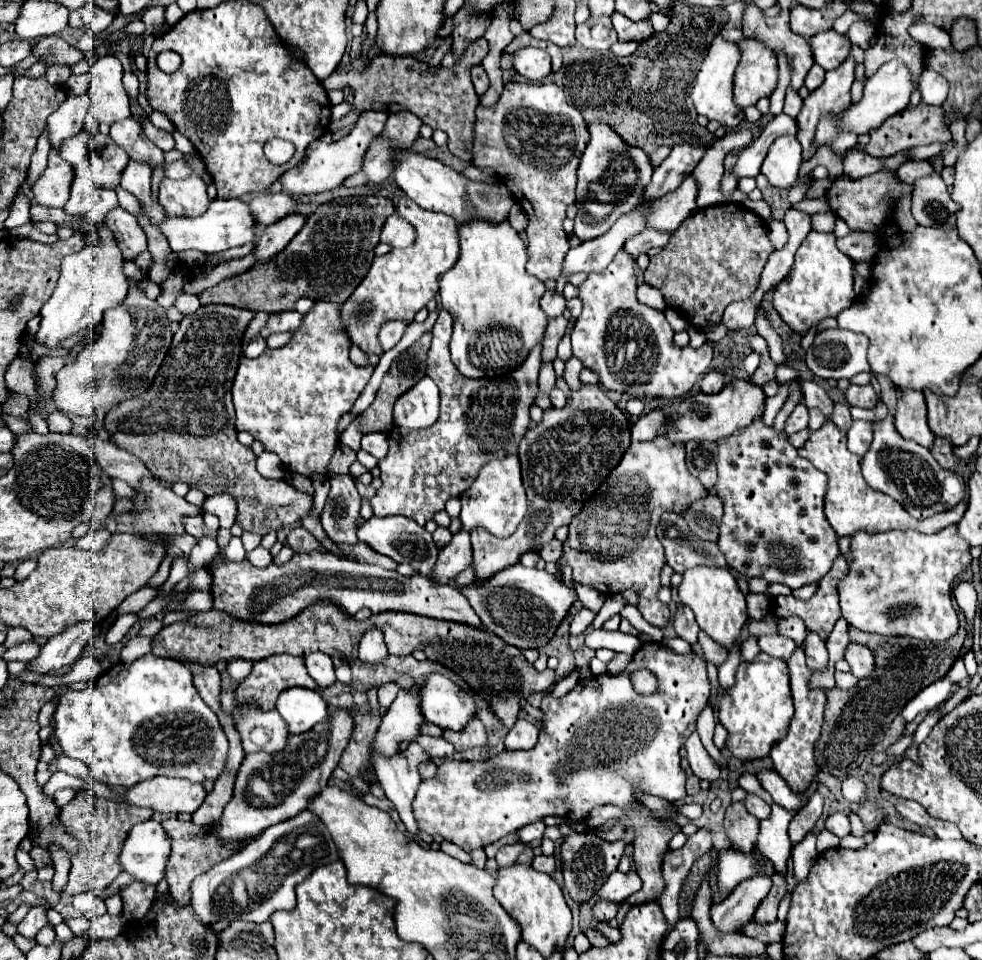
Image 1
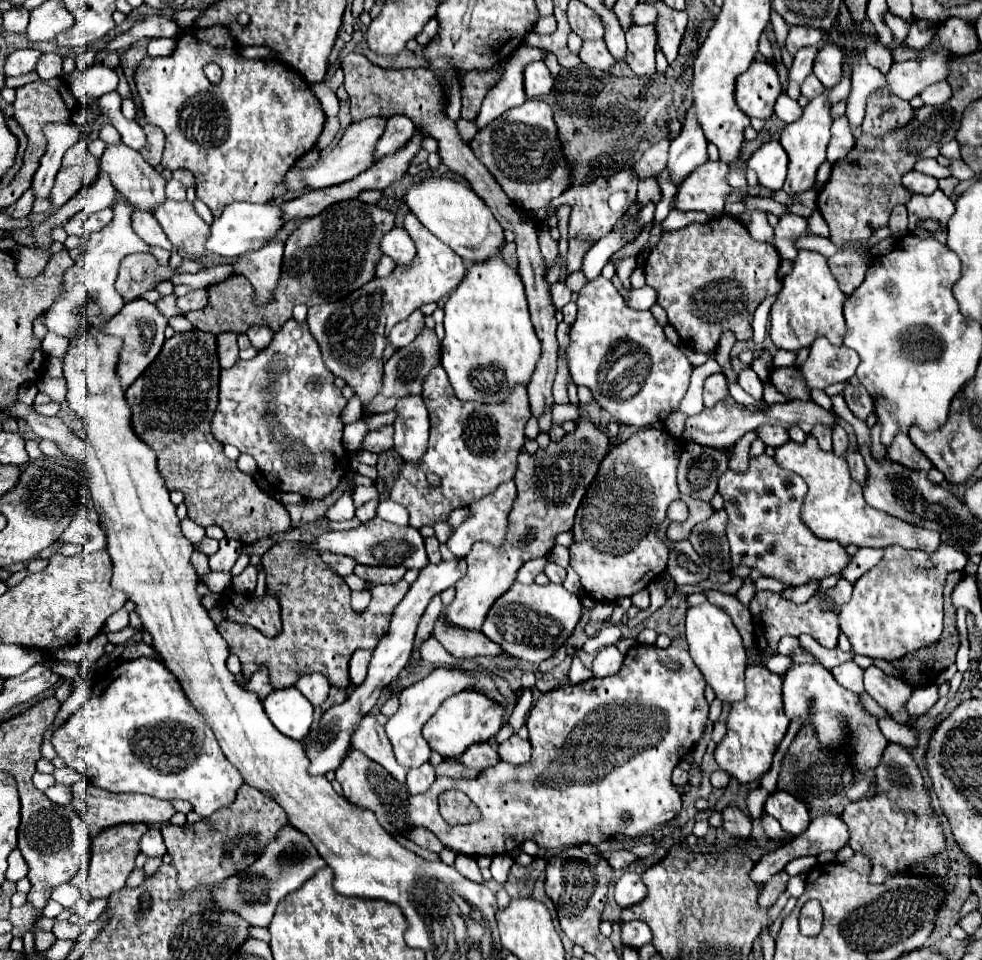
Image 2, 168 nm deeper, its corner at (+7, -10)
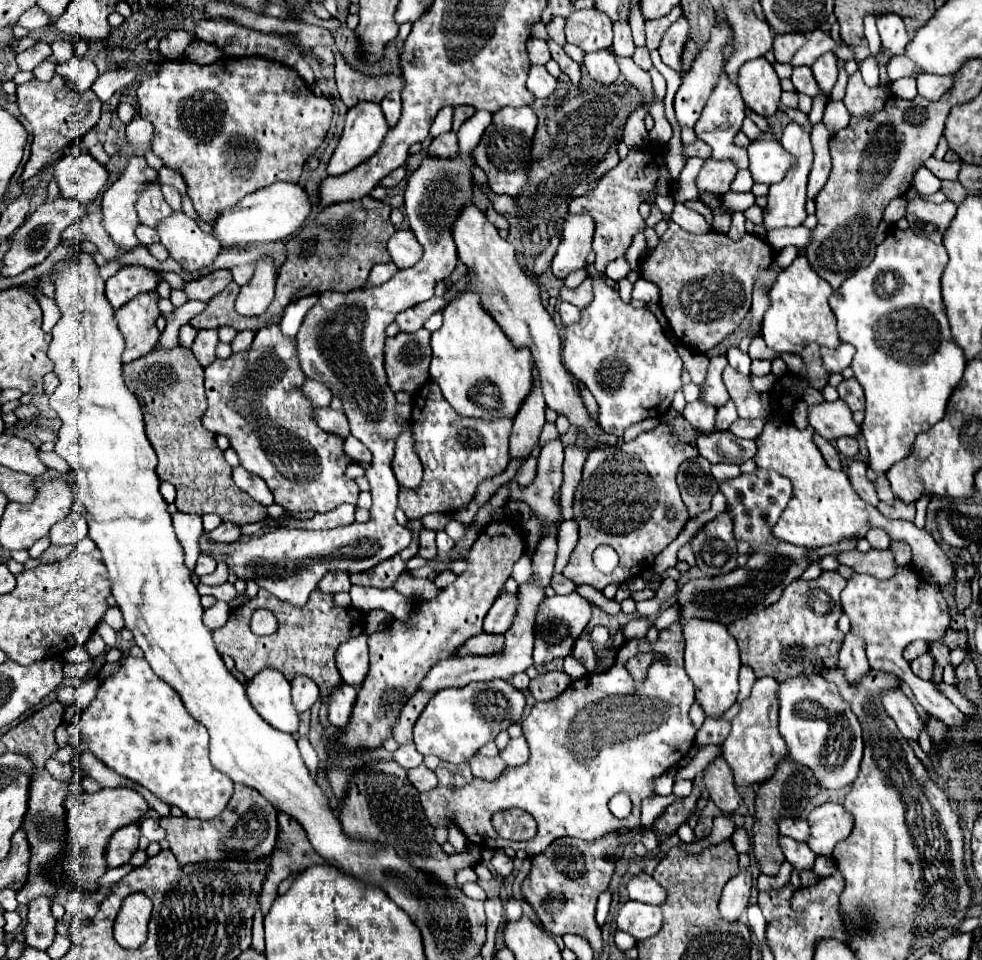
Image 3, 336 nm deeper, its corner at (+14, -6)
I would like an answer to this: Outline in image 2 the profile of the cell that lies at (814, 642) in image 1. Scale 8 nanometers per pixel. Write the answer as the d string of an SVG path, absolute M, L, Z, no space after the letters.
M793 664L787 670L783 678L783 710L789 720L799 720L803 726L811 724L815 728L821 750L841 746L857 774L869 772L879 764L887 740L877 726L877 718L863 708L859 694L851 694L839 686L833 674L821 664Z

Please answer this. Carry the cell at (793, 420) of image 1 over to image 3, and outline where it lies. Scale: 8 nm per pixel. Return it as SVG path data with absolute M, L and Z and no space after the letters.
M738 418L732 426L730 426L730 432L740 436L740 438L758 438L762 434L766 426L766 420L764 418L754 418L754 420L744 420L744 418Z

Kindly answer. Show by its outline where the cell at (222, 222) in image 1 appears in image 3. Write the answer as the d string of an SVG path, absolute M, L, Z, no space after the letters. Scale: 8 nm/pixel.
M276 182L272 186L256 190L254 194L248 194L236 206L228 206L214 222L212 234L218 242L226 242L230 246L278 242L298 232L304 226L304 220L308 218L310 208L312 206L302 186L290 184L290 182Z

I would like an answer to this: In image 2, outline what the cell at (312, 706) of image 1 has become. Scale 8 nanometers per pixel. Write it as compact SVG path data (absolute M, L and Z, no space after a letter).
M295 686L273 690L263 700L263 708L281 734L293 740L303 740L309 734L313 706Z

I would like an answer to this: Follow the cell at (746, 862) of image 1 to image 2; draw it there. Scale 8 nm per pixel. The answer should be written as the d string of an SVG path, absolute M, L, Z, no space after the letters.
M803 856L789 862L784 870L789 876L807 874L811 869L817 866L818 861L814 856Z

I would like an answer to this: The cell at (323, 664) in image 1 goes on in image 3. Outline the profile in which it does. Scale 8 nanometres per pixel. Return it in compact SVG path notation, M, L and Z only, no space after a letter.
M296 676L292 680L292 700L294 700L296 710L300 710L300 712L310 710L318 698L320 698L320 690L318 690L316 682L312 682L306 676Z

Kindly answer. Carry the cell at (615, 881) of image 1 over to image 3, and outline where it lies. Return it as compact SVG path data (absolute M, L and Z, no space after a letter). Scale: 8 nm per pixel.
M640 872L638 876L630 878L626 884L626 892L630 900L638 900L644 904L660 904L666 898L664 888L646 872Z

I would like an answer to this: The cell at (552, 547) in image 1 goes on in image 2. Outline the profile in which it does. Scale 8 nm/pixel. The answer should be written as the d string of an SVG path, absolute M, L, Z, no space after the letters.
M549 562L547 566L545 566L545 574L549 576L549 580L553 582L553 584L563 584L563 580L565 580L565 568L561 568L561 566L557 566L557 564L553 564L553 562Z

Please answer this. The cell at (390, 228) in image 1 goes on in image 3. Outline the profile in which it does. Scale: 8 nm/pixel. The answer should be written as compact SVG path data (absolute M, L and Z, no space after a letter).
M398 228L394 236L388 240L388 254L398 268L408 268L420 260L422 246L416 242L412 230Z

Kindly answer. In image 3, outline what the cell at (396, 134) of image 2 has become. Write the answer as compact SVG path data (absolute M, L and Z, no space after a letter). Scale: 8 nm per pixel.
M388 94L388 98L384 98L384 102L380 102L380 106L386 116L388 128L394 128L400 118L400 94Z

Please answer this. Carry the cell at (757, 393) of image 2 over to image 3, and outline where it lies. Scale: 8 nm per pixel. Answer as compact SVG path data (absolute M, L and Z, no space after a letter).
M732 346L732 348L728 350L726 358L728 358L728 364L730 364L736 372L740 372L740 374L744 374L744 376L750 376L750 364L752 364L752 360L750 360L748 354L744 354L744 352L740 352L736 346Z

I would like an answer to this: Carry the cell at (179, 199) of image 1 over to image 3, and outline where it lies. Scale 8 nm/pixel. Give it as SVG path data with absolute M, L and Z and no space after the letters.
M172 212L160 220L156 232L170 256L194 276L200 268L210 266L222 248L212 234L206 234L198 222L184 212Z

